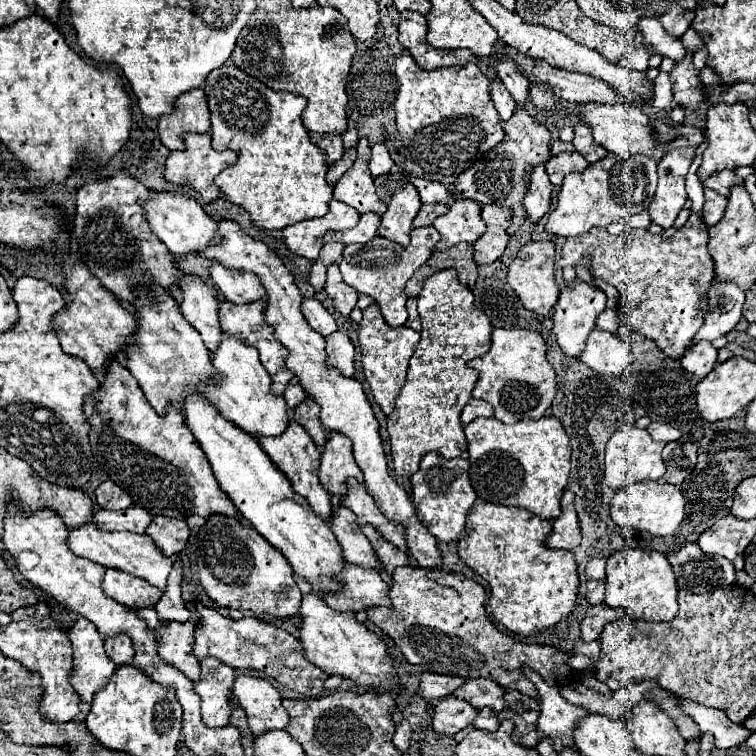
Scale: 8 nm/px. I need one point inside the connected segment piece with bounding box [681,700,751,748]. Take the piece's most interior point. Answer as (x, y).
(727, 735)

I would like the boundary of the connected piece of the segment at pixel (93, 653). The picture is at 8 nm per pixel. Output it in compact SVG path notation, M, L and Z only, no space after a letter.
M77 618L67 628L67 636L73 646L73 678L81 702L91 702L95 692L101 690L115 672L115 662L105 654L103 638L87 618Z

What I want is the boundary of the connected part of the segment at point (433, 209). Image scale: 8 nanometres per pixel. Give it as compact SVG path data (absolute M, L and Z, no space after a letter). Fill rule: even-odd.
M423 204L421 210L419 210L419 214L417 214L417 218L415 218L415 222L413 222L413 226L415 228L429 226L437 216L443 216L447 210L449 210L447 204L437 204L437 206L425 206Z

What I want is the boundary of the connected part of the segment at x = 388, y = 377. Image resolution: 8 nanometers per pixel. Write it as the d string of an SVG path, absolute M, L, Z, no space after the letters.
M371 304L369 308L363 310L363 320L359 324L359 346L361 346L361 354L363 354L363 358L361 358L363 370L365 370L369 388L373 392L373 398L385 414L391 414L395 408L395 398L405 384L409 358L413 356L417 344L419 344L419 332L415 332L407 326L401 326L401 328L387 326L377 304Z

